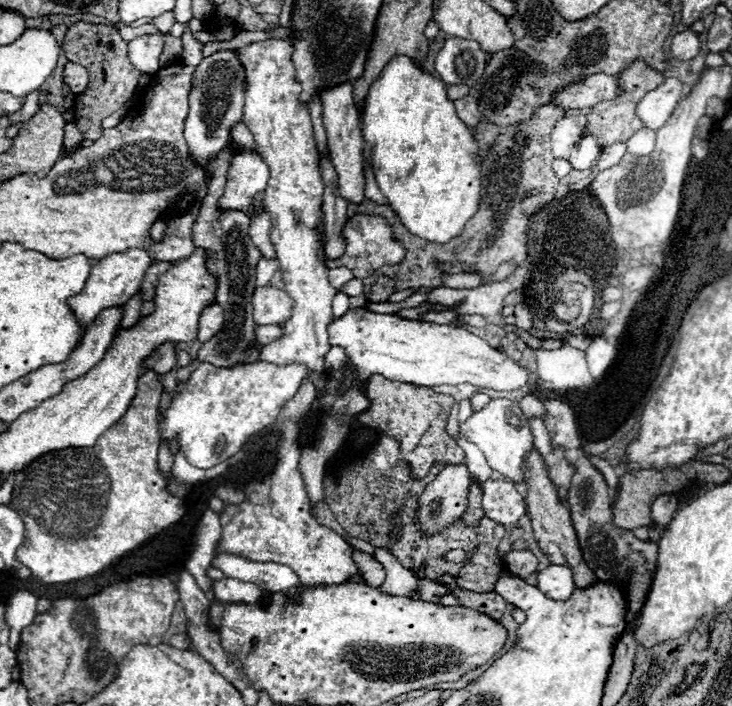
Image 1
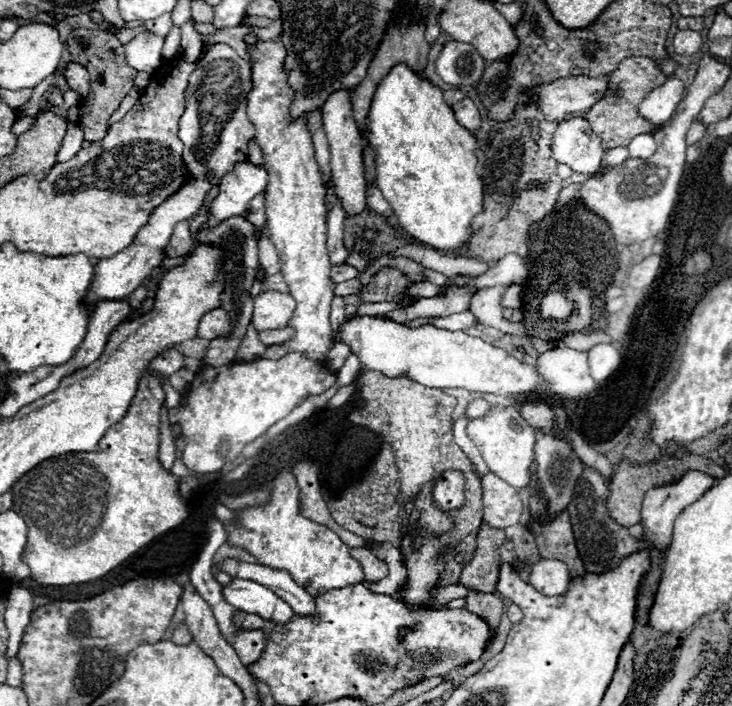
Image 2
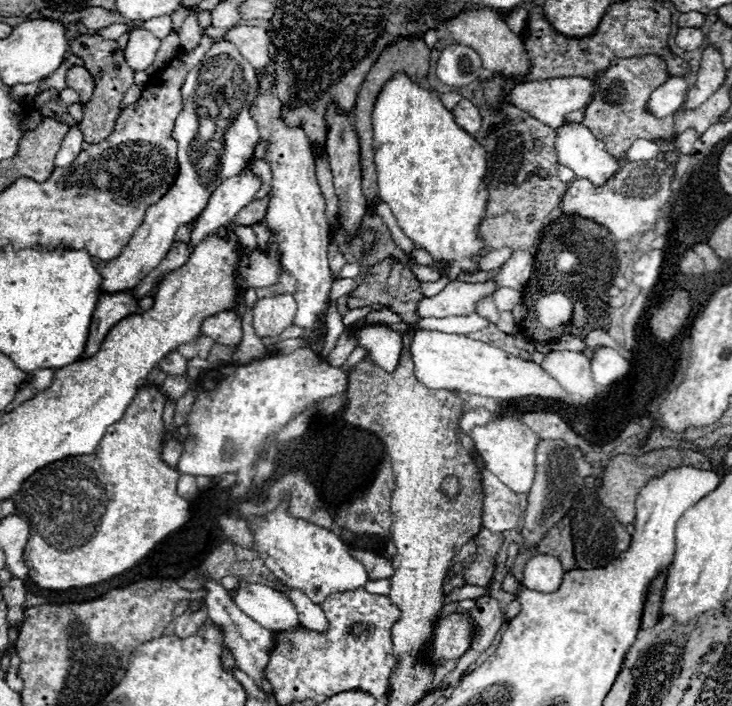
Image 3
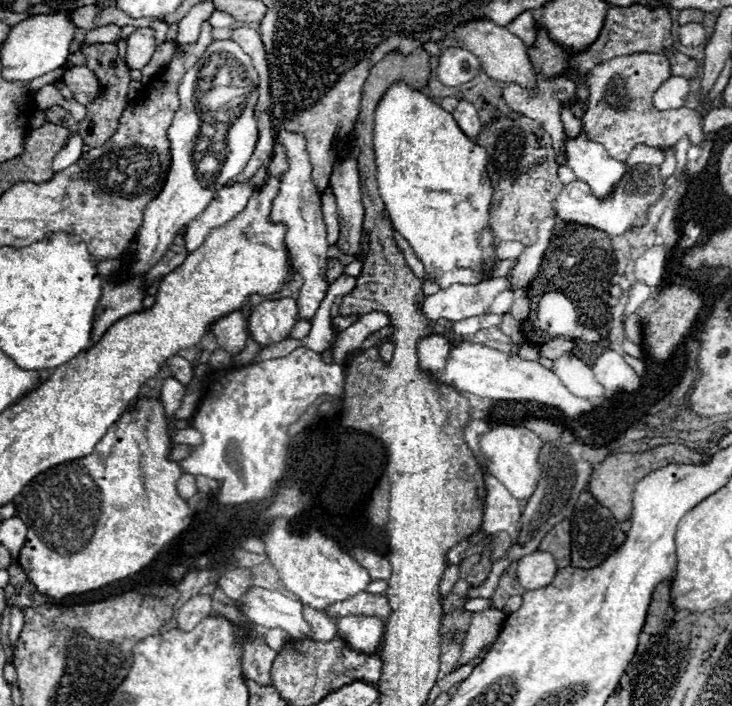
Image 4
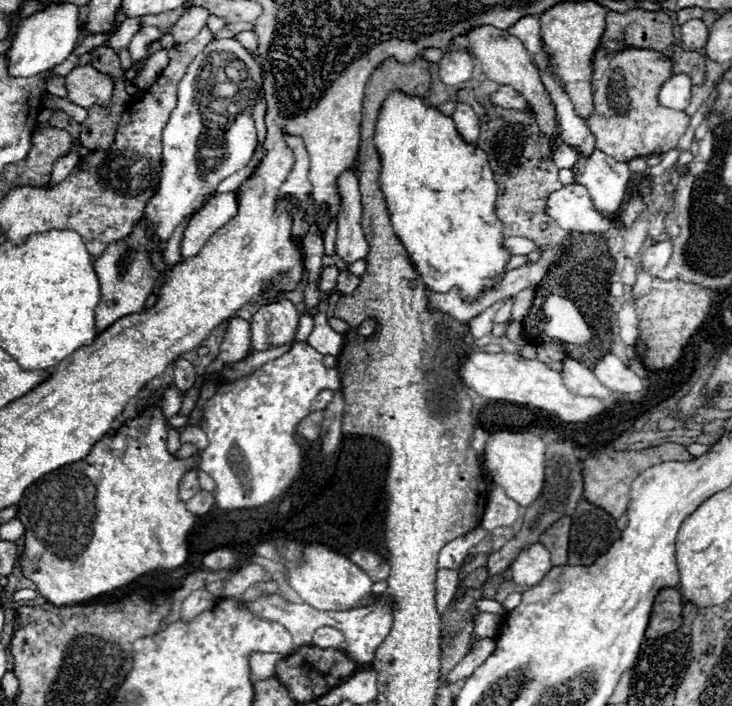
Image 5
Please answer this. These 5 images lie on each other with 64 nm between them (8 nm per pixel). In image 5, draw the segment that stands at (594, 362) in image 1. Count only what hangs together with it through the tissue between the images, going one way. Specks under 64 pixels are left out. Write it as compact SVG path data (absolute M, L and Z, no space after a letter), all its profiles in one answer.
M608 352L606 356L602 356L602 360L596 364L594 368L596 378L608 386L614 392L620 394L632 394L632 392L640 392L644 390L646 382L642 378L638 378L616 354Z

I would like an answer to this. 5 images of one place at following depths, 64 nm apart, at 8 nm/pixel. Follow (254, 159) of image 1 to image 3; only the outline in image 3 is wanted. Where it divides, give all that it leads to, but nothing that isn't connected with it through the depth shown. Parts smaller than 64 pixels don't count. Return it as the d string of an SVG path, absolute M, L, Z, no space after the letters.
M248 168L234 178L226 178L226 182L214 190L208 206L198 216L190 234L190 246L198 246L198 242L212 230L228 224L244 206L254 200L254 194L260 190L260 186L262 178Z

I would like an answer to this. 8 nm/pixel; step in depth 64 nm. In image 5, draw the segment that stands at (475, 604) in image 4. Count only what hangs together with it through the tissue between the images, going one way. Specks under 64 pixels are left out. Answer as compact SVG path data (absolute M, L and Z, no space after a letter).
M478 600L478 602L474 602L474 608L476 608L478 612L492 612L492 614L500 614L500 616L506 614L504 606L498 604L496 600Z

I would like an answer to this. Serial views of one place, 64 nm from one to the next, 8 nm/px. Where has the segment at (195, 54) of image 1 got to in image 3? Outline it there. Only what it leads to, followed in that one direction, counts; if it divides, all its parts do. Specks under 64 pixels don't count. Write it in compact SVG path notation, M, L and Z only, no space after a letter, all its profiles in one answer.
M190 10L188 18L184 20L184 24L182 24L182 28L180 28L182 48L188 50L188 52L194 50L194 48L200 44L200 38L202 38L202 34L200 34L200 24L198 24L198 20L196 20L196 12Z

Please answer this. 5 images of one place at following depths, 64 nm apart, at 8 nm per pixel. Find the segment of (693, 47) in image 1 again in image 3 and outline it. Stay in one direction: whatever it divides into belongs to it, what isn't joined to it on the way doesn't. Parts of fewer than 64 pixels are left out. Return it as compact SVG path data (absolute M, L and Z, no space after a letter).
M680 28L676 34L676 44L688 52L700 48L702 40L704 40L704 34L700 28Z

